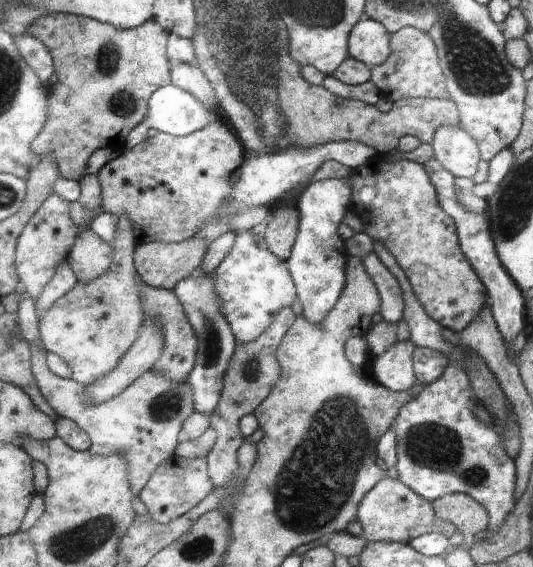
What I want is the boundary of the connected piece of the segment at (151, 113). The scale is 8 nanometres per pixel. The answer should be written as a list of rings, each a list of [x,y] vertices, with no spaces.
[[[164,85],[160,87],[150,98],[150,106],[147,108],[146,119],[132,129],[128,136],[130,148],[141,143],[147,138],[147,131],[150,128],[158,130],[159,133],[168,133],[175,137],[183,137],[191,132],[202,130],[214,121],[218,122],[222,114],[216,110],[205,107],[195,96],[174,85]]]

